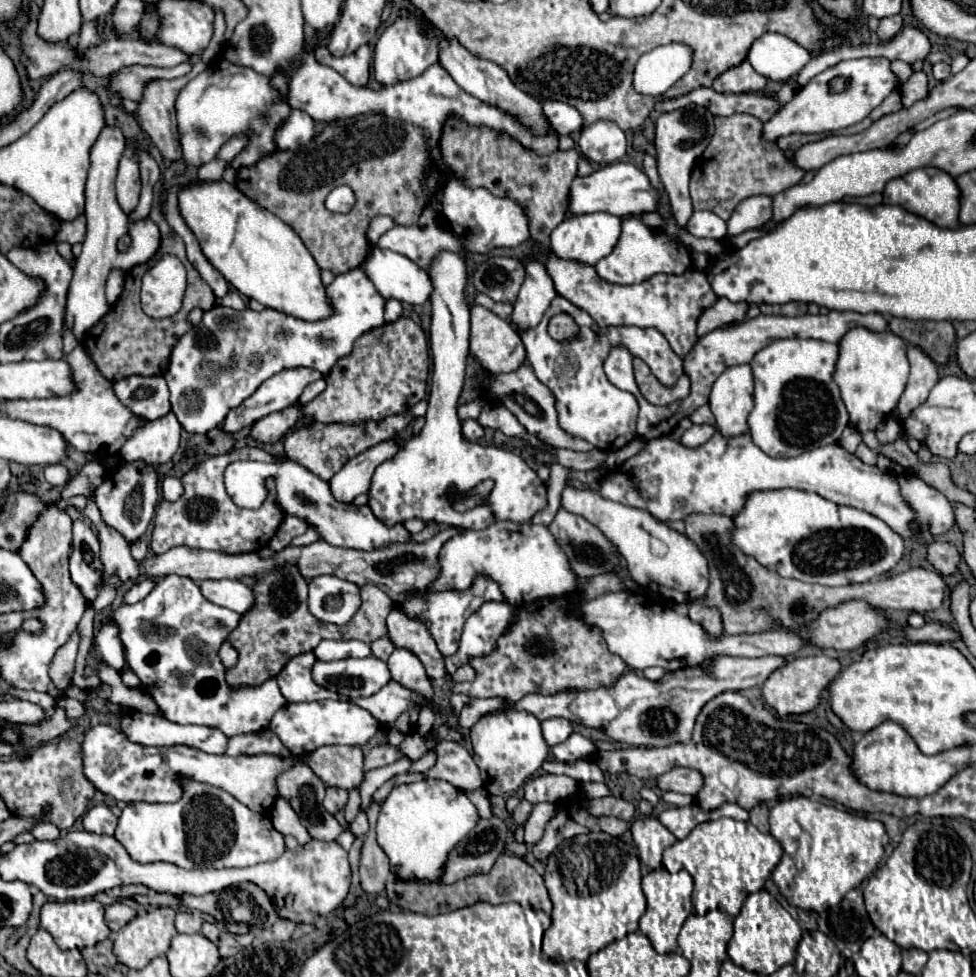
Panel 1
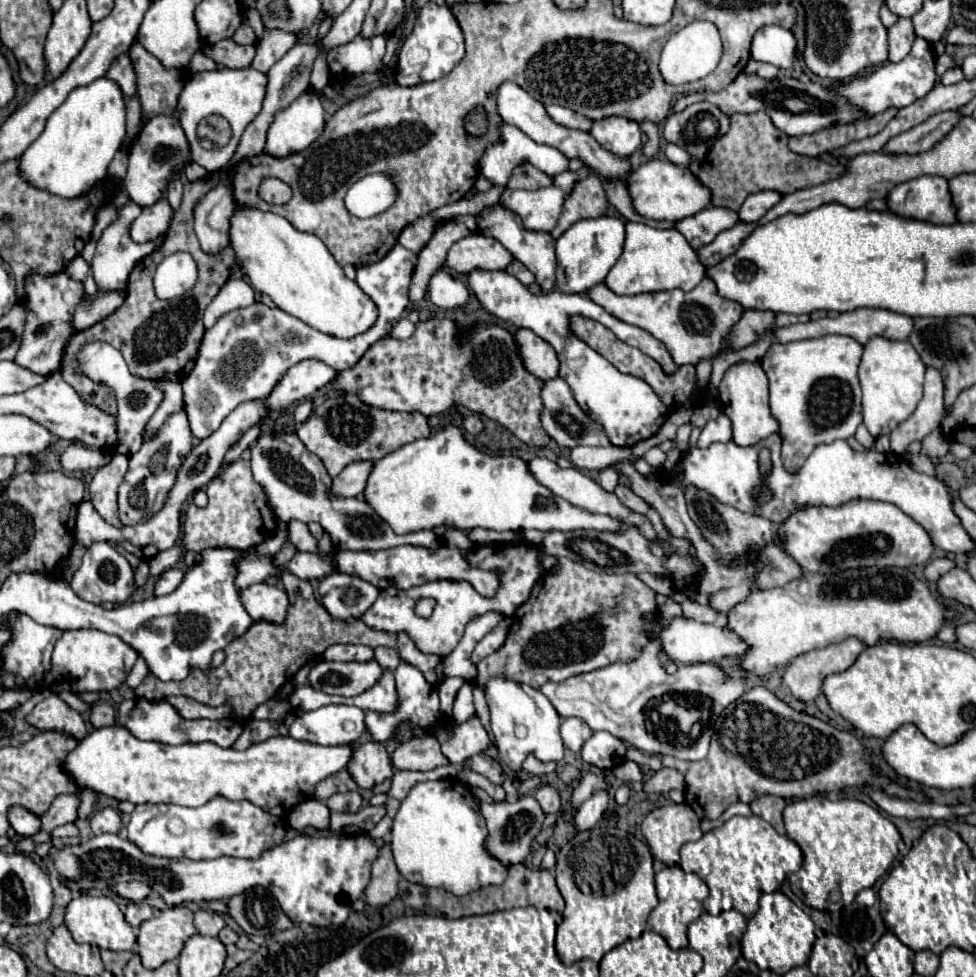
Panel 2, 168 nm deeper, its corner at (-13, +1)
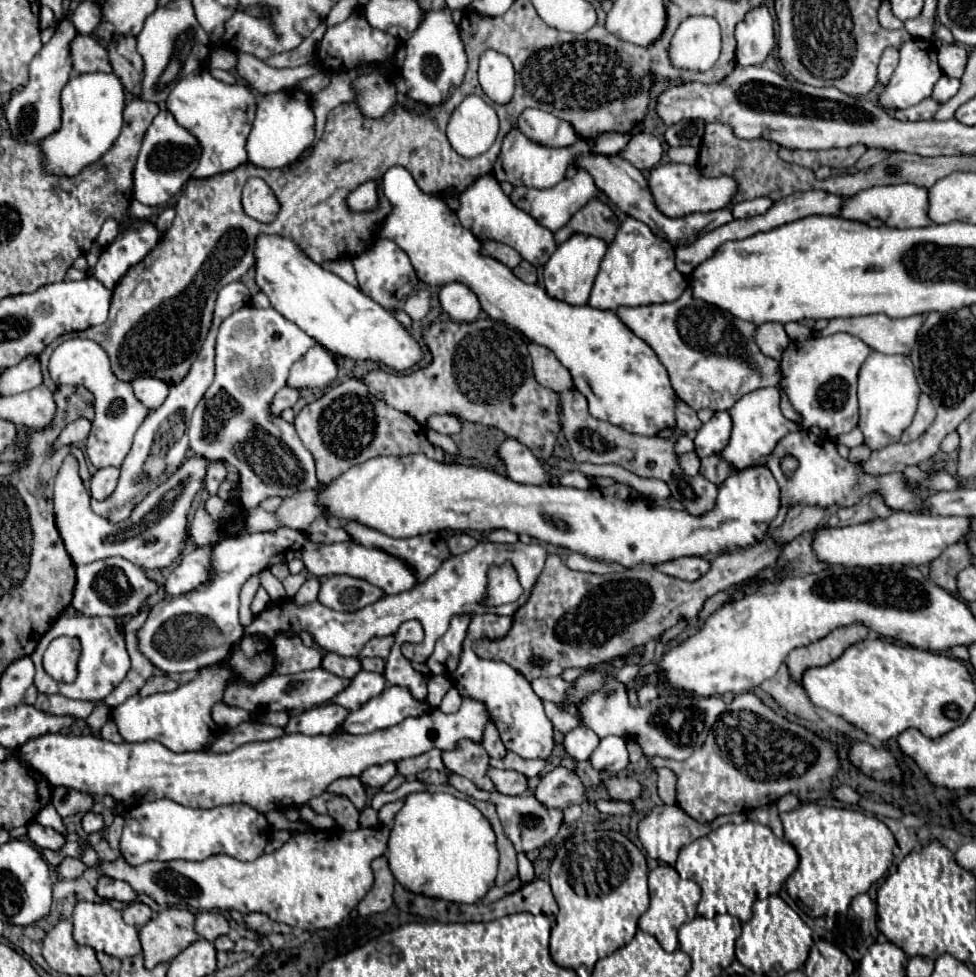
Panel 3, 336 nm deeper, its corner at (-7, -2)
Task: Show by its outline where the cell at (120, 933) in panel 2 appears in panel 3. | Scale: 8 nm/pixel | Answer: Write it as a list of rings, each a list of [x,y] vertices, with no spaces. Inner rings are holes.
[[[81,901],[81,903],[77,903],[75,913],[73,913],[73,939],[79,945],[93,947],[95,951],[109,953],[117,959],[125,959],[125,957],[133,957],[133,955],[141,953],[141,943],[139,943],[137,929],[133,925],[127,925],[123,921],[121,913],[117,909],[113,909],[107,901],[103,901],[103,903]]]

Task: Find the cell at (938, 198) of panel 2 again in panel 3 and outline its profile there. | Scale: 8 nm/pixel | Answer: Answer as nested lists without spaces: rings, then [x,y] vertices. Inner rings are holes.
[[[885,185],[885,187],[871,187],[861,193],[855,193],[853,197],[843,199],[845,205],[841,205],[839,217],[845,217],[849,221],[869,221],[869,219],[881,219],[889,227],[905,229],[905,227],[925,227],[931,223],[927,217],[927,189],[921,189],[917,185]]]

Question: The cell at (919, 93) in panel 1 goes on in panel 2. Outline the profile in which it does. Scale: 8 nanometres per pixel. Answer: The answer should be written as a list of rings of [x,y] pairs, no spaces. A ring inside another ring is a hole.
[[[943,54],[943,56],[939,56],[937,60],[935,60],[935,72],[937,72],[937,82],[941,82],[941,76],[945,74],[945,70],[947,68],[951,68],[953,66],[953,58],[951,56],[947,56],[947,54]]]

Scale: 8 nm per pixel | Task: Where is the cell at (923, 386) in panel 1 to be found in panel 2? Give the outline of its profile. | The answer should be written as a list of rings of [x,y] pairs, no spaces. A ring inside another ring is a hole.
[[[927,368],[923,398],[917,404],[911,418],[901,422],[895,432],[891,432],[891,452],[903,454],[909,442],[923,440],[931,430],[939,428],[939,422],[945,414],[943,406],[943,378],[937,370]]]

